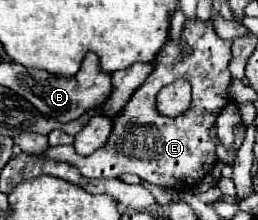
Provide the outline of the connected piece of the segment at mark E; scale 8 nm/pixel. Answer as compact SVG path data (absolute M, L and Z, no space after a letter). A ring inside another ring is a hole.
M187 20L183 28L183 40L191 46L191 54L181 56L177 42L167 42L157 62L153 62L153 72L133 92L125 108L117 116L113 116L113 132L105 146L101 146L91 156L75 154L73 146L49 146L41 156L67 162L79 168L85 178L119 178L121 174L131 172L137 174L141 180L157 186L173 190L193 188L195 182L207 176L217 162L215 142L209 138L209 128L215 124L217 114L229 104L225 92L231 84L231 76L227 70L227 64L231 60L231 42L217 38L211 20ZM179 78L191 84L193 100L189 110L175 118L169 118L157 112L153 96L157 98L157 92L163 86Z

